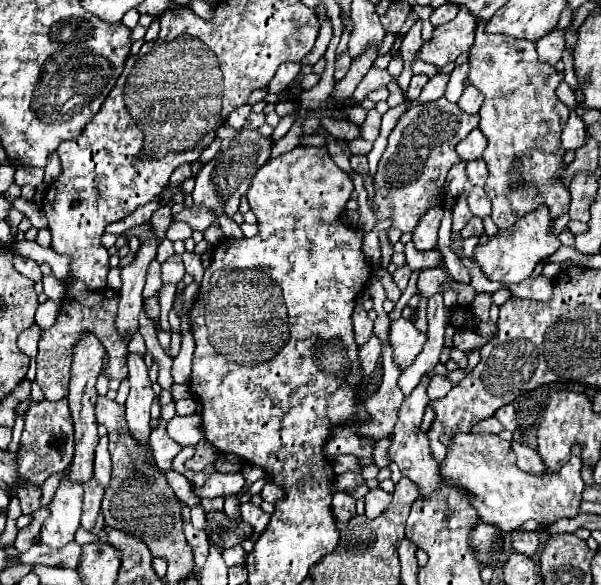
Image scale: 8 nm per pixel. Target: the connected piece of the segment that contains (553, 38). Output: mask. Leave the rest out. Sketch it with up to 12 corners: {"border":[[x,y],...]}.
{"border":[[560,30],[548,32],[536,42],[538,58],[556,64],[564,52]]}

